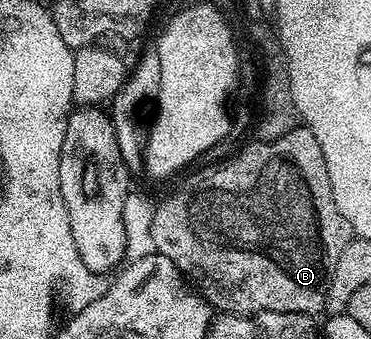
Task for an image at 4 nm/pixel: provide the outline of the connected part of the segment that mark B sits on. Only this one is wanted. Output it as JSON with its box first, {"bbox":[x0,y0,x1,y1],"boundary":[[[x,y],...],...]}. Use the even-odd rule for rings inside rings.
{"bbox":[152,126,352,316],"boundary":[[[299,126],[275,140],[253,143],[215,168],[192,173],[167,200],[157,201],[152,218],[154,252],[172,261],[219,313],[299,312],[314,316],[325,309],[336,262],[352,239],[350,227],[332,198],[328,166],[310,128]]]}

